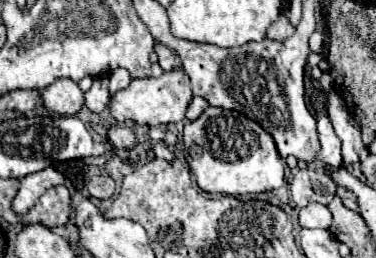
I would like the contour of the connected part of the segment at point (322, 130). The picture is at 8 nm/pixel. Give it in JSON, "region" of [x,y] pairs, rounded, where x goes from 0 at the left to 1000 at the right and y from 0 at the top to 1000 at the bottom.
{"region":[[[859,446],[843,461],[843,516],[848,516],[848,554],[854,554],[854,624],[875,647],[907,647],[907,547],[886,508],[886,484],[875,461]]]}

